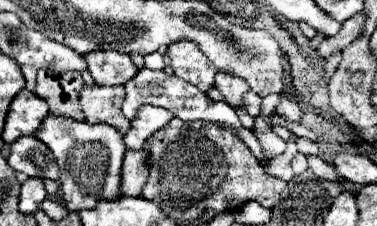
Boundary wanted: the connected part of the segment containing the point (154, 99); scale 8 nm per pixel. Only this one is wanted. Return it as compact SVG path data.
M142 68L132 80L128 80L126 86L126 98L122 102L122 114L132 122L138 114L138 108L144 104L154 104L154 106L162 106L166 110L170 110L174 116L178 116L180 120L204 120L204 122L226 122L230 124L234 130L238 131L239 138L252 150L252 153L258 158L262 164L267 162L264 157L262 148L254 136L252 130L242 127L234 108L230 108L226 102L216 102L212 98L208 98L204 92L200 92L194 84L188 84L176 76L168 76L166 72L154 72L154 70L146 70Z

